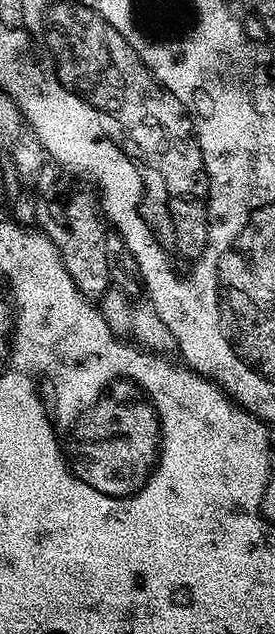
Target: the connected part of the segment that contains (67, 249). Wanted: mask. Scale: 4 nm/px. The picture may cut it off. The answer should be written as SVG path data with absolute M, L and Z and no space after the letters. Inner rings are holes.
M71 194L55 206L56 226L46 227L45 233L57 248L65 264L65 272L73 276L75 287L92 300L100 299L110 287L109 264L105 264L105 240L109 230L100 211L87 198Z

